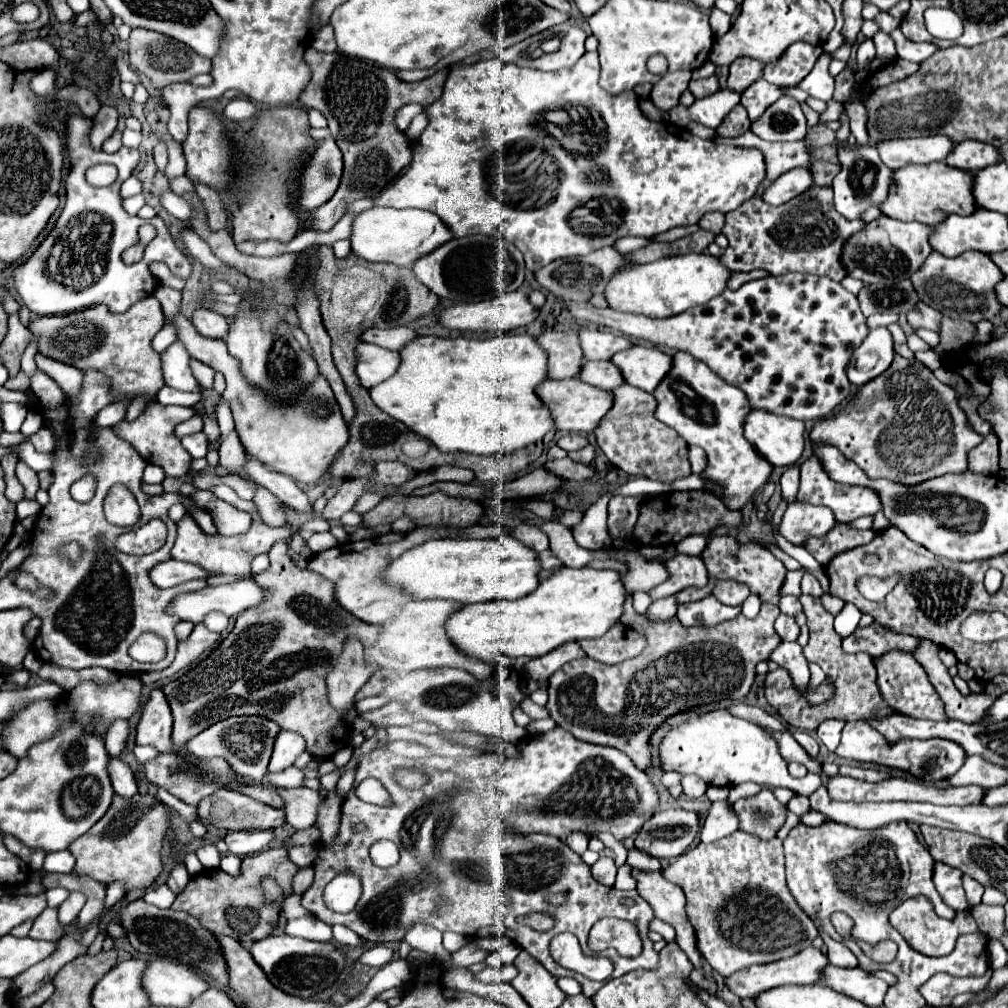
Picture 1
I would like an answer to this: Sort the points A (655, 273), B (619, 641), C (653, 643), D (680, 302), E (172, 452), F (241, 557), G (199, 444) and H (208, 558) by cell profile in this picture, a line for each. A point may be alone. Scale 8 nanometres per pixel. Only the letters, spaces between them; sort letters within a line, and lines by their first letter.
A D
B
C
E
F H
G

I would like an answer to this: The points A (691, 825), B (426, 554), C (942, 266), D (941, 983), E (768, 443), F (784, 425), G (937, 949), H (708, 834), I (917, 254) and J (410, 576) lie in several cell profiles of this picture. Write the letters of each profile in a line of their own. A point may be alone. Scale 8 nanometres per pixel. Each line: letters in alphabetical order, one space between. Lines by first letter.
A
B J
C
D
E F
G
H
I

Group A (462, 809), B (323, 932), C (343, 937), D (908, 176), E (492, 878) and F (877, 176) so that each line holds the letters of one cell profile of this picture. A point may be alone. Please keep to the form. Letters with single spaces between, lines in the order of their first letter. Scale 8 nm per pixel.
A E
B
C
D
F

